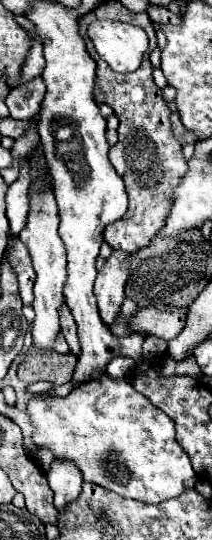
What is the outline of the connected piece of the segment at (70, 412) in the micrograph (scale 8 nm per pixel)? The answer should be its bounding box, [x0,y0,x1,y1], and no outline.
[26,373,196,505]

